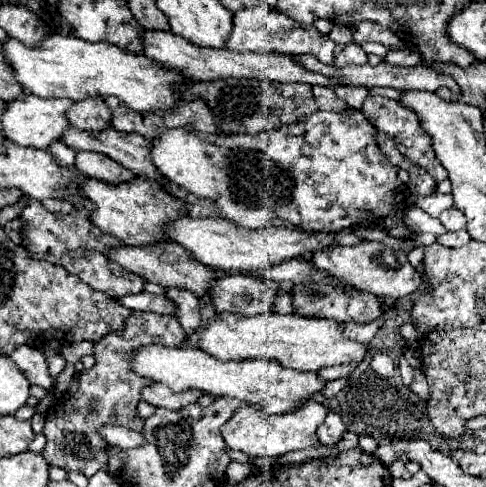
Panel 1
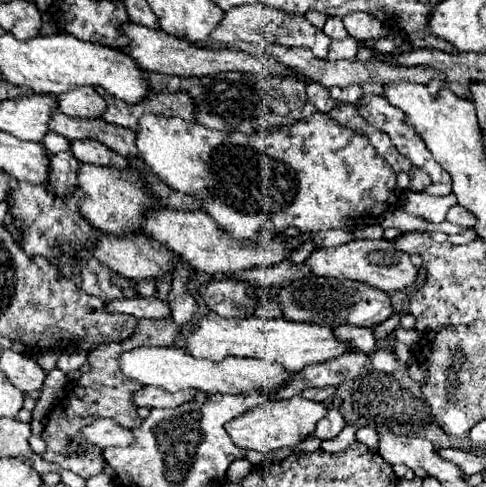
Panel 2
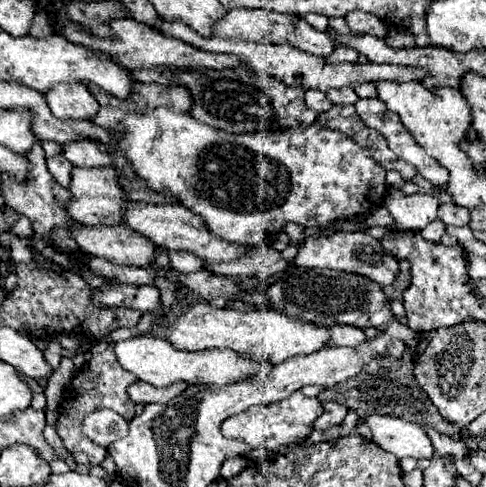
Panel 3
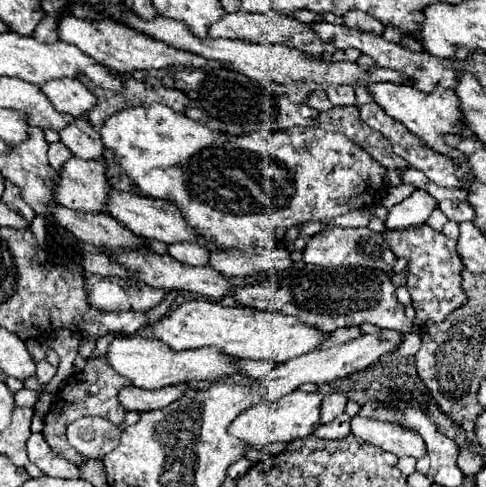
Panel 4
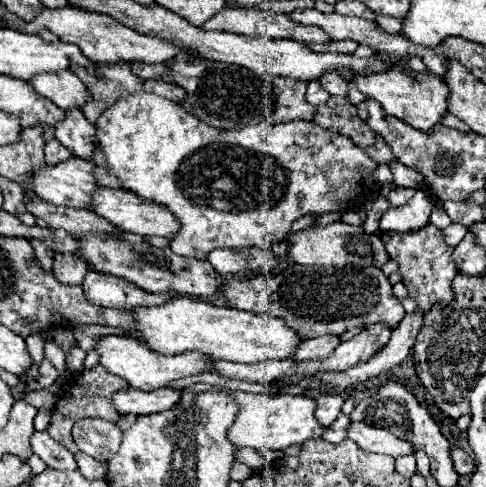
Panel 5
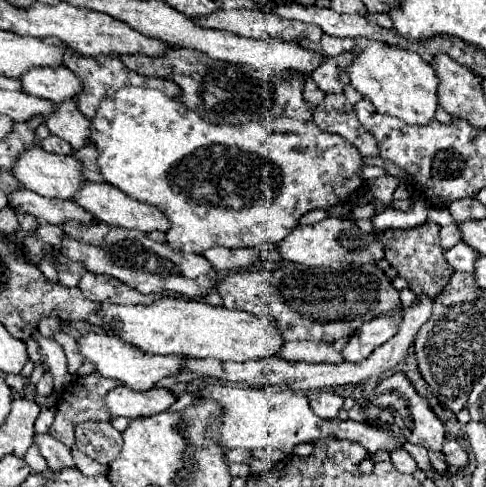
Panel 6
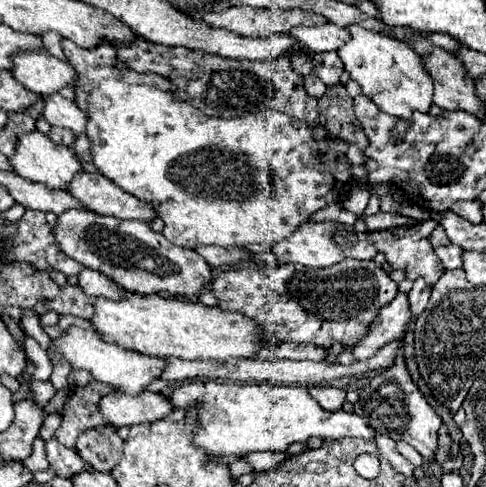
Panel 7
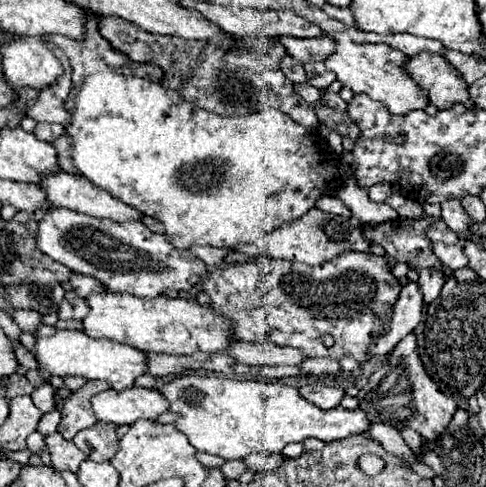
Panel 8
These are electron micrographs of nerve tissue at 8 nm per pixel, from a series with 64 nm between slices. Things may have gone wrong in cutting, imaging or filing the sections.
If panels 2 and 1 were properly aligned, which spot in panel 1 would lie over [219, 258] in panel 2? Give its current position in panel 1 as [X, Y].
[220, 254]

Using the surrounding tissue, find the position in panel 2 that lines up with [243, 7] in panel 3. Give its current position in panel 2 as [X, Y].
[236, 4]

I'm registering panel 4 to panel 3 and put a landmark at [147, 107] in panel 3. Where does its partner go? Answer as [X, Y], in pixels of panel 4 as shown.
[149, 110]

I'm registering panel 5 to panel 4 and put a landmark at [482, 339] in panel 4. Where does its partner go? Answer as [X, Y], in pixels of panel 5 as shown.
[479, 343]

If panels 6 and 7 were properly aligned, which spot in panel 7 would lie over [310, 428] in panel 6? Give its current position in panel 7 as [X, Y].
[313, 423]

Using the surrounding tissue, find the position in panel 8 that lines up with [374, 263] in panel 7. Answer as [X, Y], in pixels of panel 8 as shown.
[375, 260]

